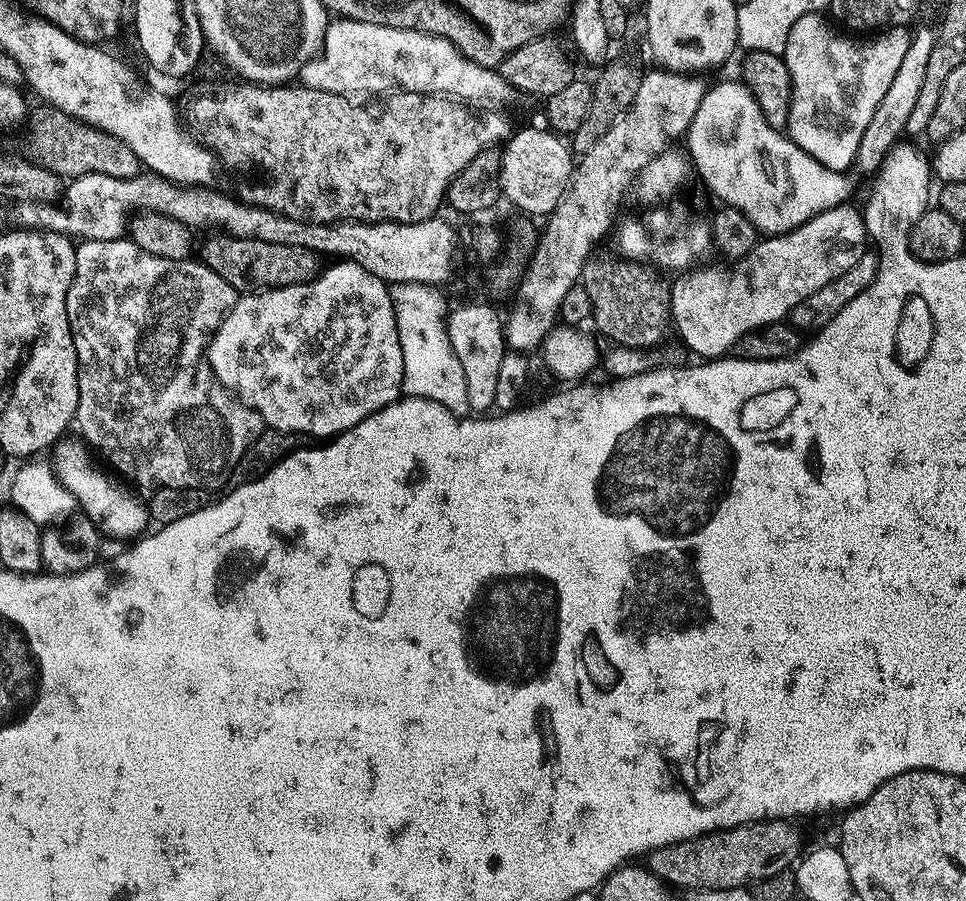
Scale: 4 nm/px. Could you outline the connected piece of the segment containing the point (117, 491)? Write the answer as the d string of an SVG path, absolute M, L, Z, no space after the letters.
M74 452L66 453L60 460L60 468L58 464L58 475L64 488L73 496L79 511L84 511L81 513L92 520L94 526L99 528L105 537L132 536L131 538L136 538L149 527L147 503L143 499L139 500L131 492L133 489L125 486L119 479L111 480L106 473L99 472L94 465L88 464L86 457Z

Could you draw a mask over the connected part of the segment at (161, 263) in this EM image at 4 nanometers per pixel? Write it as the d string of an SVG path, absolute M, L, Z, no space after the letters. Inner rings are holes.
M119 238L110 241L87 240L76 244L76 273L70 282L70 290L66 294L66 314L68 315L68 325L72 331L74 338L74 350L76 351L76 361L78 362L78 410L76 411L75 423L80 424L80 432L121 472L119 475L125 481L131 482L133 485L141 484L142 487L148 488L147 490L155 490L158 488L203 488L205 490L213 490L212 488L223 489L224 483L228 480L228 475L231 477L236 471L236 465L240 463L240 459L246 454L246 450L258 438L258 434L262 434L265 430L264 419L256 413L253 408L246 406L241 402L237 396L233 396L231 392L225 388L224 384L212 372L211 366L208 365L208 357L206 349L208 347L209 339L216 327L226 318L226 314L234 307L238 299L238 293L234 286L230 286L230 282L226 282L226 278L222 278L219 272L210 270L199 259L189 258L186 260L171 260L170 258L158 258L154 254L146 254L146 250L142 250L139 246L133 243L132 240L127 238Z

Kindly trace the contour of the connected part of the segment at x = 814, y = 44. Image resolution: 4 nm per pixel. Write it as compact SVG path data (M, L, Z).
M819 12L798 18L786 38L783 57L792 79L792 105L786 132L806 154L820 160L822 166L847 173L848 167L851 169L856 163L860 143L878 102L882 102L882 94L890 90L898 65L906 50L910 50L912 32L897 26L883 29L873 35L876 36L873 40L851 40L839 36L837 29L824 18Z

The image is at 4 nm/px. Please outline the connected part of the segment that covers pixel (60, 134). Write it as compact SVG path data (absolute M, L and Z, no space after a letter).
M48 110L36 120L32 128L32 140L36 143L39 163L59 178L75 178L90 174L106 174L113 178L130 179L142 172L138 154L126 146L114 134L106 134L78 118L64 112Z

